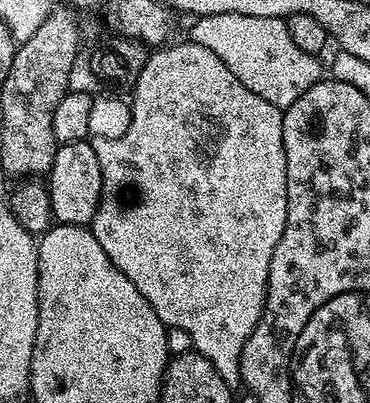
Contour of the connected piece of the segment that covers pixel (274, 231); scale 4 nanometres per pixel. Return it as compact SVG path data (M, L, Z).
M184 43L159 47L150 54L144 69L133 86L135 101L130 102L132 121L125 135L117 139L103 139L94 142L97 151L97 163L101 163L101 179L103 190L95 218L89 226L91 233L105 247L105 255L115 266L145 295L149 307L157 311L164 325L185 327L191 336L194 352L200 353L205 359L217 367L221 379L235 387L240 384L239 359L247 342L247 336L257 327L259 317L263 314L263 302L267 300L267 280L269 279L269 263L273 259L273 251L285 231L287 218L287 160L283 146L283 115L284 110L278 109L269 99L261 99L261 95L253 95L209 47L201 47Z

